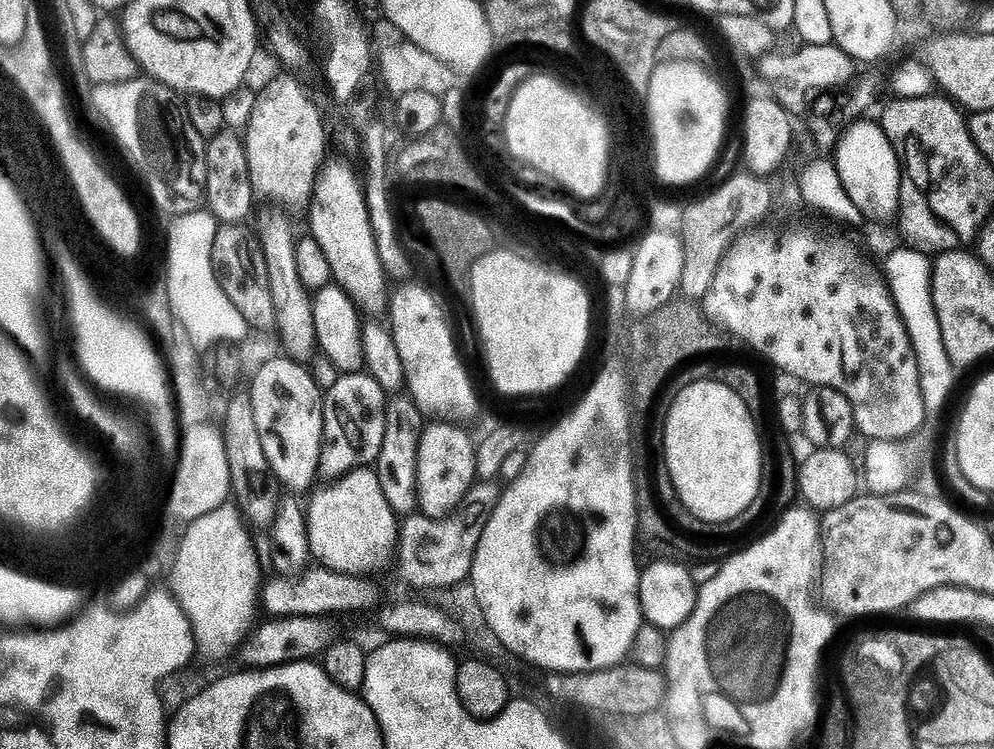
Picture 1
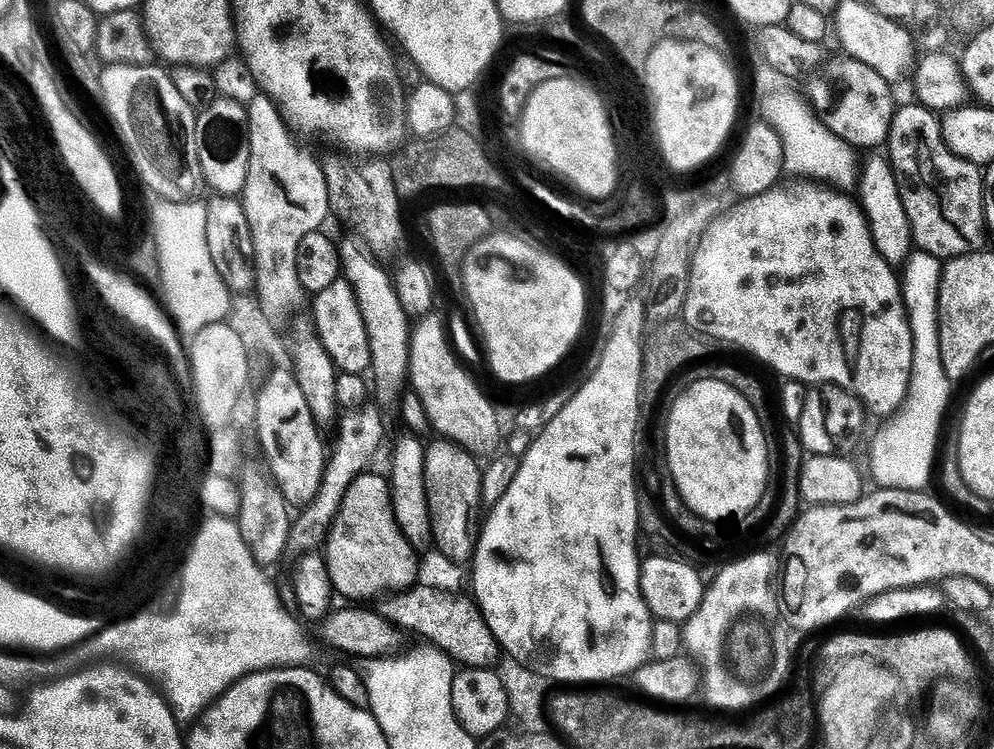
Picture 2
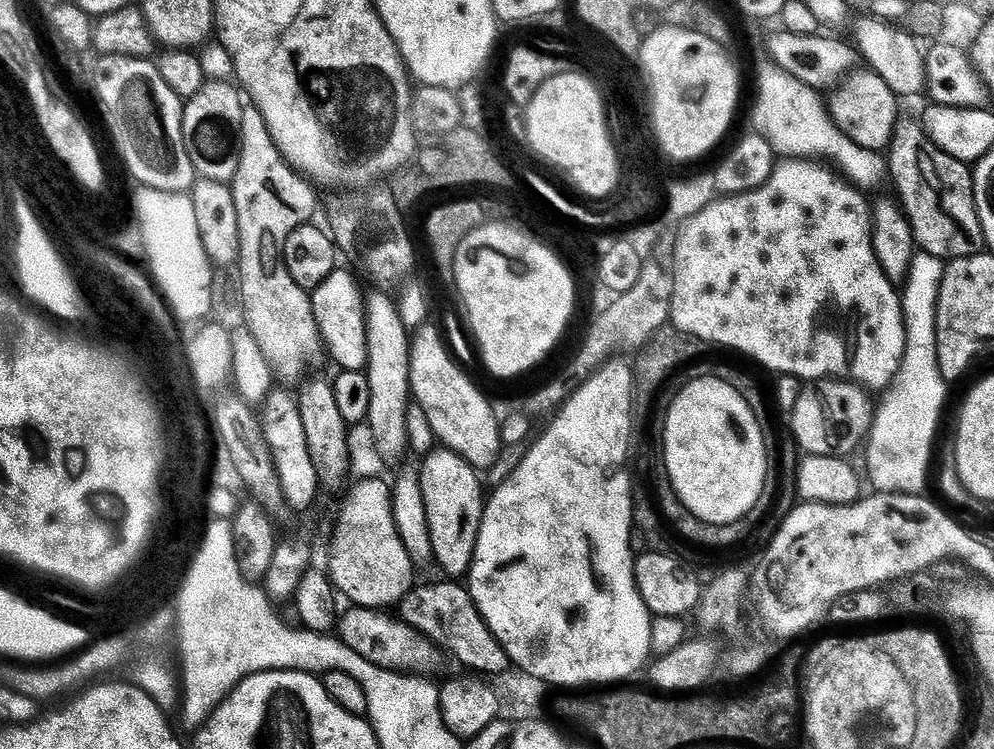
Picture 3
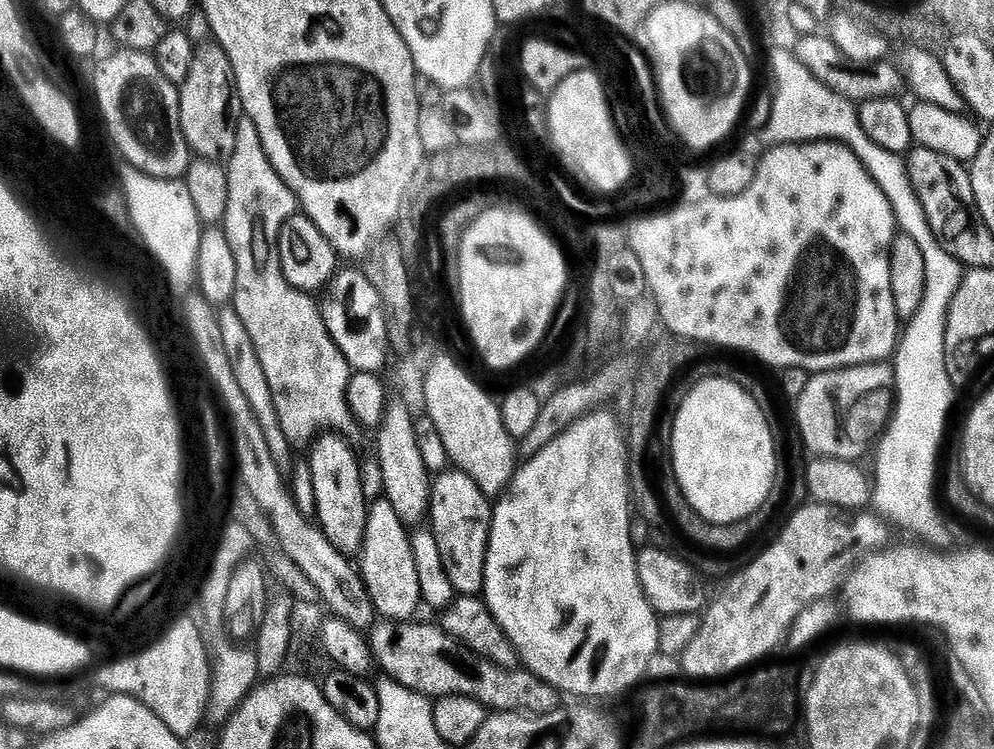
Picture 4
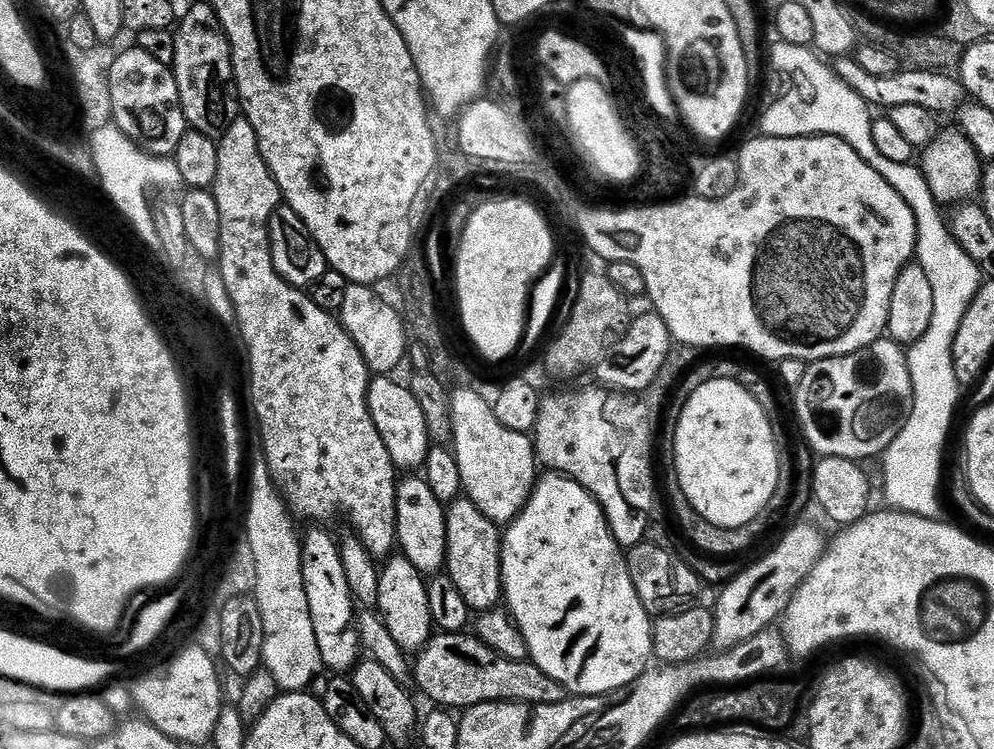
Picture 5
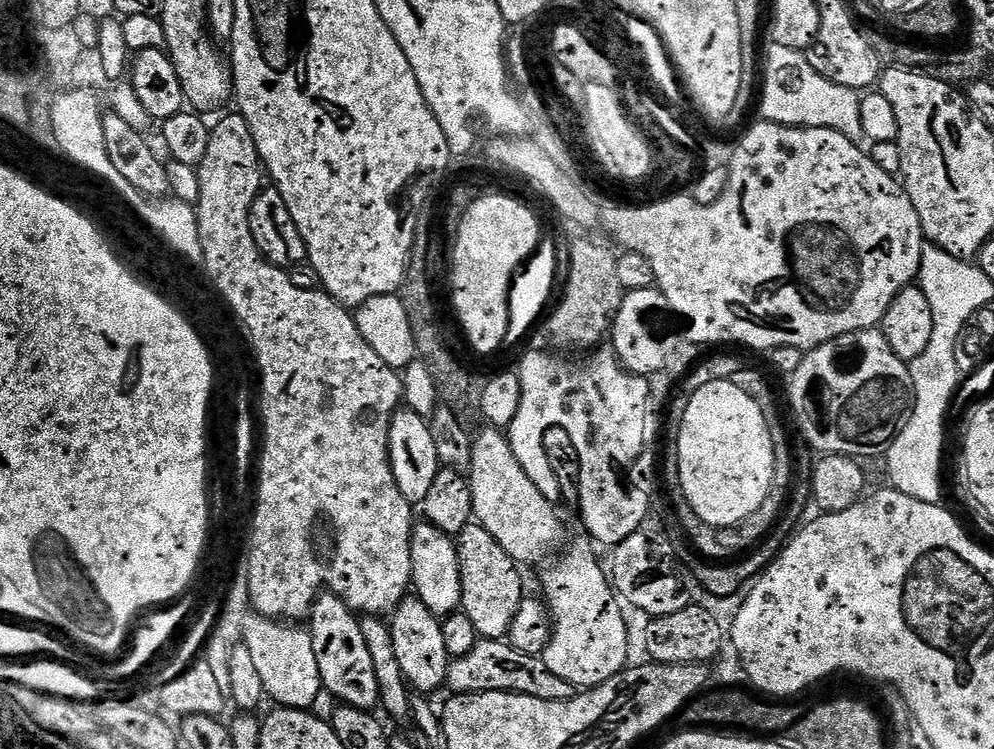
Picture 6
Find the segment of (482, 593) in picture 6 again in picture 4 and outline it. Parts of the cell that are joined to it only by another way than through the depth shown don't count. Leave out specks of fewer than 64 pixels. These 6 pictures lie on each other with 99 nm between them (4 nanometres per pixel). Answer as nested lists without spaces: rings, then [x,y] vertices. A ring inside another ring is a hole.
[[[459,470],[441,471],[431,481],[431,487],[427,519],[432,520],[430,531],[438,544],[442,565],[453,583],[453,590],[461,596],[480,596],[484,591],[493,501],[481,490],[474,478]]]

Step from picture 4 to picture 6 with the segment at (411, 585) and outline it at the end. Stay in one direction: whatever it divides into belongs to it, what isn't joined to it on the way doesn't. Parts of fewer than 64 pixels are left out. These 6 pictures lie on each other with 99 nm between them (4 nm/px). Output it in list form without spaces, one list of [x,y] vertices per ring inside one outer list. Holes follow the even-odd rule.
[[[415,594],[401,600],[395,612],[391,613],[390,631],[394,642],[394,654],[405,681],[420,694],[431,694],[445,687],[448,678],[450,657],[443,637],[443,626],[434,613]]]

